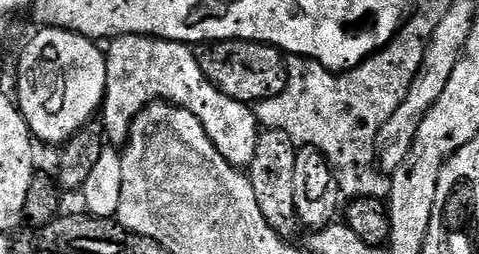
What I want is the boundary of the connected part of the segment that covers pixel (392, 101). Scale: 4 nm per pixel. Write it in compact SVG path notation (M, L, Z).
M410 24L404 25L384 50L379 50L366 58L361 65L352 70L336 72L327 70L312 58L292 57L287 64L287 83L281 96L273 96L264 102L254 103L255 118L263 130L280 130L295 141L296 147L310 148L329 160L339 176L339 193L344 199L381 198L391 193L391 180L377 165L379 133L384 124L401 108L409 96L415 77L423 66L427 51L427 38L421 36Z

